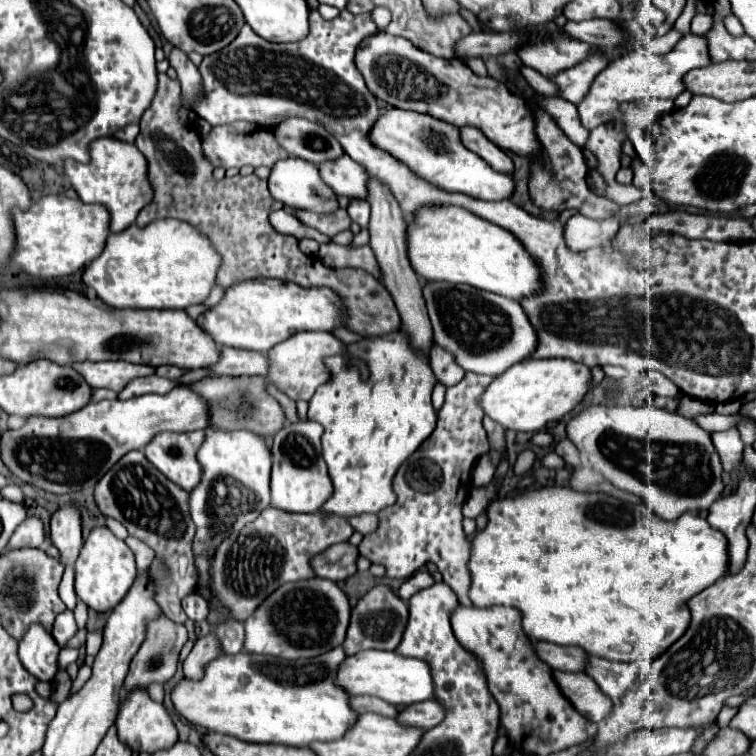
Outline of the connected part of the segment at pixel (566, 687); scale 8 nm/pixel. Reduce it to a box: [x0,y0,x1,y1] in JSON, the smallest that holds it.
[553,672,613,722]

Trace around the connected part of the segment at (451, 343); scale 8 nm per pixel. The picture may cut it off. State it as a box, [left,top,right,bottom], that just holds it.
[423,282,537,376]

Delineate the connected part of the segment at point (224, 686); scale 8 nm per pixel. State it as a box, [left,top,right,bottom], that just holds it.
[171,646,357,746]

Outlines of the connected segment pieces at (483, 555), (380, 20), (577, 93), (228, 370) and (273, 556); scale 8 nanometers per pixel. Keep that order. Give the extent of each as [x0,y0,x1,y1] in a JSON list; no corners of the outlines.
[[469,486,729,662],[371,8,391,30],[551,48,611,104],[207,346,269,376],[211,506,351,622]]

